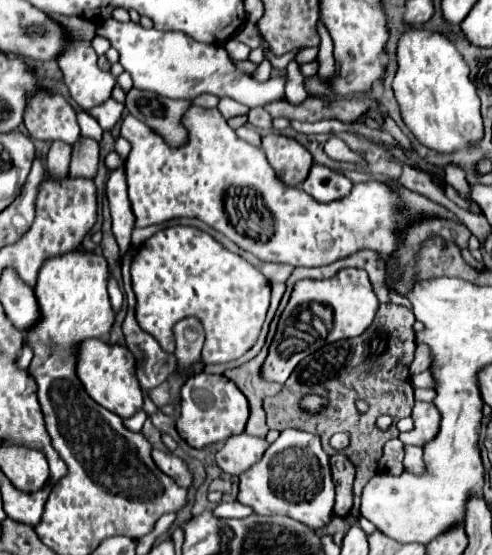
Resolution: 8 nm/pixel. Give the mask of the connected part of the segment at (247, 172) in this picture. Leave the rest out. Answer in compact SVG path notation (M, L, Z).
M192 106L188 110L188 116L184 116L184 124L190 132L188 144L184 148L168 148L158 134L154 134L144 122L136 120L130 114L120 124L120 132L132 144L132 150L125 161L125 173L128 197L136 216L136 228L146 228L172 218L198 218L262 262L280 262L290 266L326 266L360 250L376 250L382 256L390 254L398 244L398 230L406 228L412 220L428 216L456 218L444 206L416 192L410 192L406 188L396 192L374 180L354 184L350 194L342 200L326 204L316 202L302 188L288 188L286 184L280 184L262 148L240 140L216 108L206 110L200 106Z

